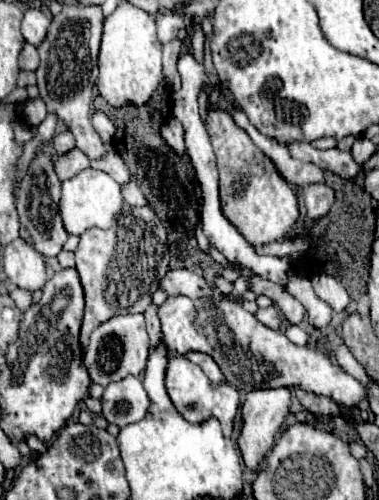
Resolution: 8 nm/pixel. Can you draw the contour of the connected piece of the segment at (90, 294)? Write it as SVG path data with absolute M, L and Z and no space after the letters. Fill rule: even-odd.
M124 205L110 229L88 229L80 235L76 269L86 297L84 323L80 331L82 347L88 345L90 333L110 317L118 313L144 313L152 303L152 293L158 289L160 271L168 271L168 263L170 249L166 229L148 207L132 209L130 205ZM130 231L134 231L134 235Z

